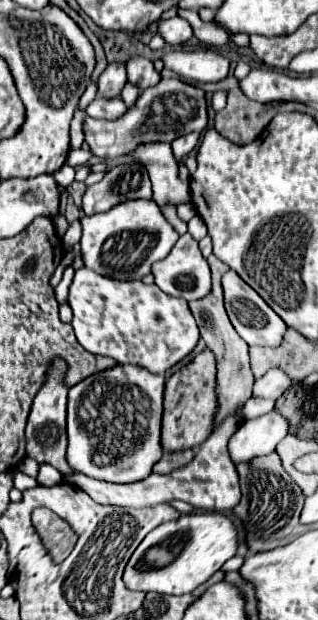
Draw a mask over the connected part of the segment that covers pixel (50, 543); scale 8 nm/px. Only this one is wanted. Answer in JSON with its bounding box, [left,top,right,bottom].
[31,508,77,562]

